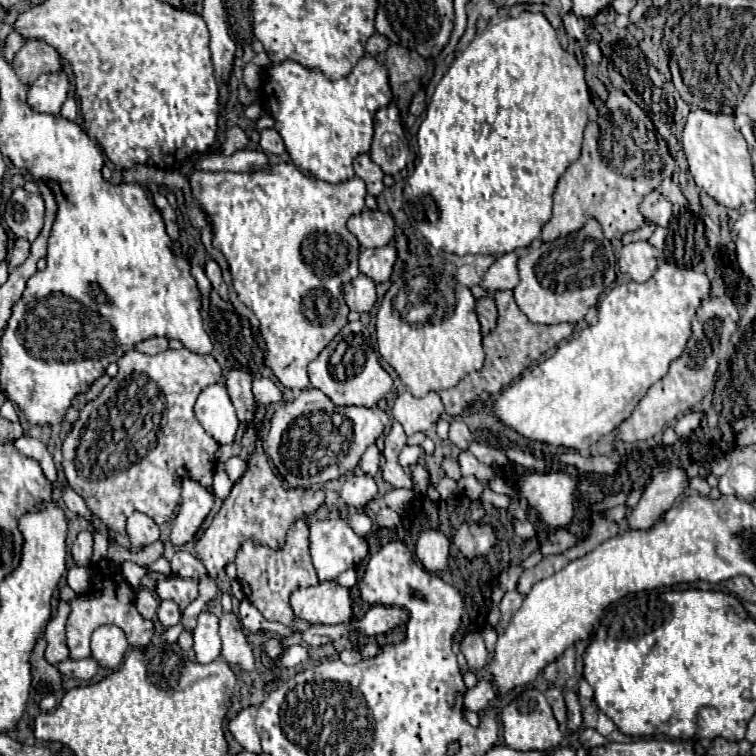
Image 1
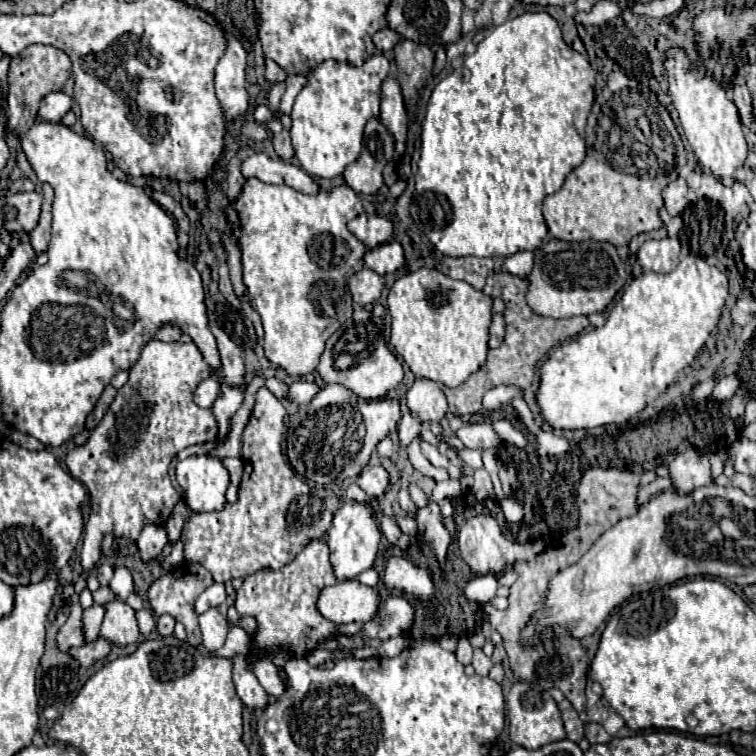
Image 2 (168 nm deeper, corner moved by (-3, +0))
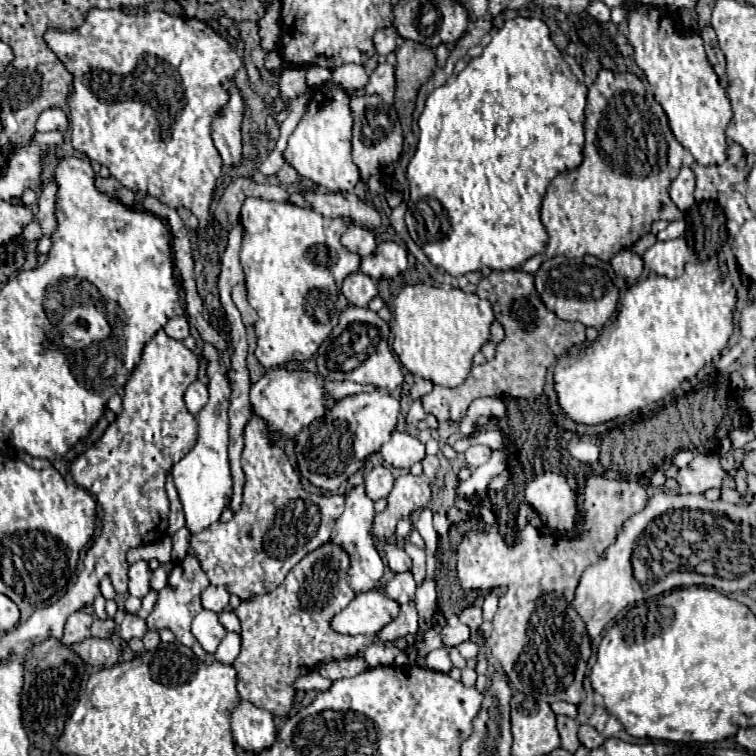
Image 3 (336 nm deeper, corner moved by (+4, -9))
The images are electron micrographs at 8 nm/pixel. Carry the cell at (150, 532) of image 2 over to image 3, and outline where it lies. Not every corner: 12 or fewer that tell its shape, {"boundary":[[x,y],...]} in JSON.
{"boundary":[[146,561],[128,569],[128,593],[144,599],[152,591]]}

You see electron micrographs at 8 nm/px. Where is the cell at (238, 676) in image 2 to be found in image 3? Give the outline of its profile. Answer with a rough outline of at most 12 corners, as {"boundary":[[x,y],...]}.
{"boundary":[[240,699],[232,737],[260,755],[276,741],[274,717]]}

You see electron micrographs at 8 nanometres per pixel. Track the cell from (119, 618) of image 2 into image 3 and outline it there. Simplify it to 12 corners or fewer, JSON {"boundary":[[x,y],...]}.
{"boundary":[[128,613],[118,635],[124,641],[148,631],[146,619]]}

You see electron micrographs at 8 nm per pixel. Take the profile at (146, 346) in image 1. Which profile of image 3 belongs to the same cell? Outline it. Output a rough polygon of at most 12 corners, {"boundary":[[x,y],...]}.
{"boundary":[[174,317],[166,323],[164,331],[174,339],[190,335],[188,319]]}

